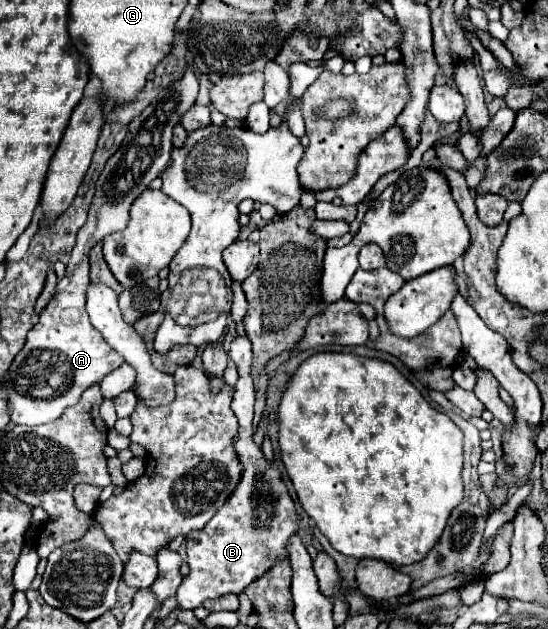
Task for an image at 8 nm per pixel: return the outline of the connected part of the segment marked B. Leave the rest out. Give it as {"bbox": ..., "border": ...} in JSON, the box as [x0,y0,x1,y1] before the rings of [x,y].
{"bbox":[177,335,299,609],"border":[[[237,335],[231,341],[229,357],[235,361],[239,371],[239,381],[233,395],[233,411],[239,419],[239,435],[235,441],[237,457],[243,463],[243,477],[227,503],[217,511],[217,515],[199,531],[191,531],[187,539],[187,563],[191,573],[183,577],[177,591],[177,601],[181,609],[201,607],[205,599],[215,599],[225,593],[243,591],[253,579],[257,579],[265,569],[269,569],[275,559],[287,557],[285,543],[299,529],[299,517],[295,503],[281,479],[281,471],[269,465],[263,451],[253,443],[253,403],[255,389],[251,377],[251,343],[247,335]]]}

